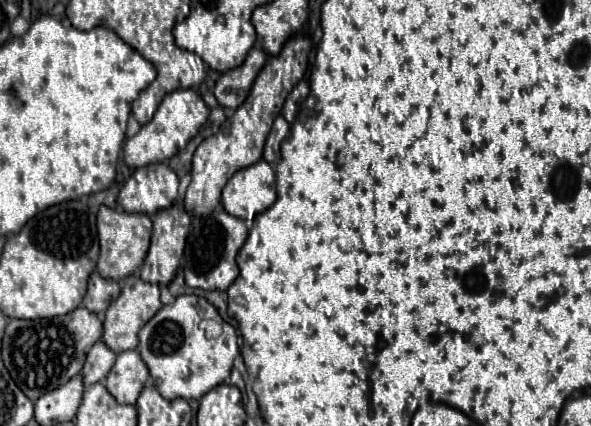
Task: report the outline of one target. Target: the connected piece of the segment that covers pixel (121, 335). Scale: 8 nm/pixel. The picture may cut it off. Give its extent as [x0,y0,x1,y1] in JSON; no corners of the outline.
[104,276,162,352]

